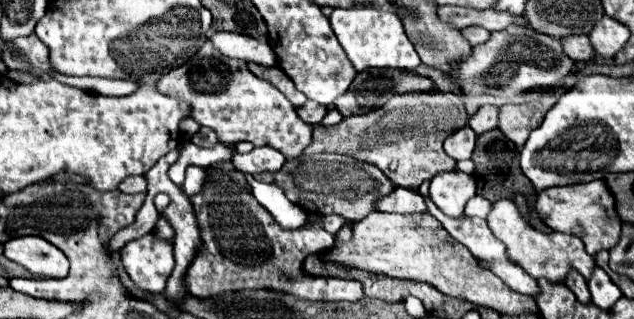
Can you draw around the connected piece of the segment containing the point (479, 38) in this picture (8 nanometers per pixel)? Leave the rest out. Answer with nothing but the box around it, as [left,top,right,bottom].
[462,27,490,47]

